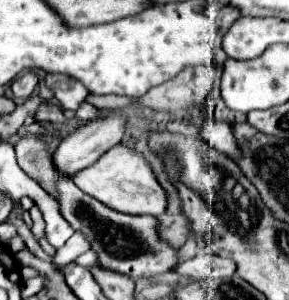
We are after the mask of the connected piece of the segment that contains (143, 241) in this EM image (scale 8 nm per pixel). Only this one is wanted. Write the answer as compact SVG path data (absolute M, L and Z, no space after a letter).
M28 133L20 137L16 145L16 157L18 165L40 183L48 195L56 199L60 205L60 215L70 223L74 231L80 231L88 243L92 245L92 251L96 253L96 265L132 279L152 279L158 275L164 275L168 271L174 271L180 265L178 249L160 239L158 225L160 221L152 215L126 215L120 211L112 211L104 203L96 201L94 197L80 191L72 177L58 171L58 167L52 161L50 143L40 133Z

